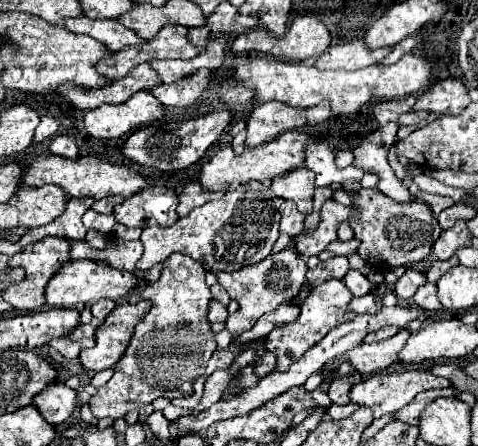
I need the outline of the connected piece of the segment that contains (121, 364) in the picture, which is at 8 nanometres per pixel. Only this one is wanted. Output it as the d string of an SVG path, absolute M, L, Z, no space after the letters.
M173 254L165 260L161 278L141 286L129 296L129 302L141 298L151 300L151 310L135 326L135 334L113 368L113 378L99 386L91 396L89 406L95 418L123 418L129 410L151 404L155 398L183 398L193 394L193 384L205 374L207 362L217 348L213 330L207 320L209 302L213 300L205 284L205 266L183 254Z

